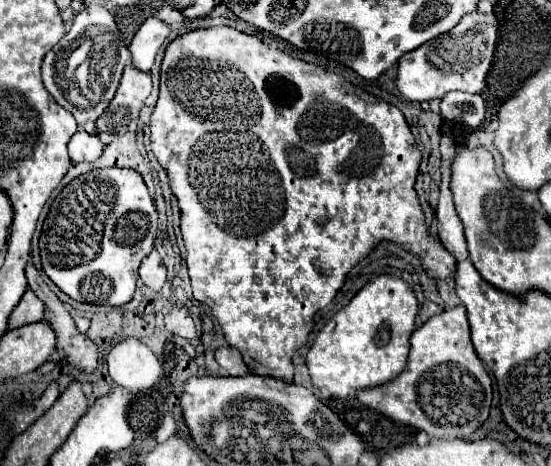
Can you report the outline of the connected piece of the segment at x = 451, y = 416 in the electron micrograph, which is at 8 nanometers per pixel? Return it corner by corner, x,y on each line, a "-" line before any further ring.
465,305
447,309
431,317
419,329
415,329
415,333
411,335
409,361
403,373
395,377
395,381
389,381
387,385
379,385
379,389
363,389
363,393
357,393
357,397
365,407
377,413
383,413
387,419
395,423
425,431
431,439
463,439
463,437
469,437
475,429
479,429
489,417
491,377
485,365
479,361
477,353
473,351

